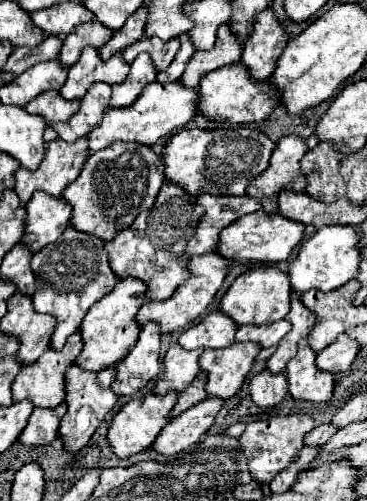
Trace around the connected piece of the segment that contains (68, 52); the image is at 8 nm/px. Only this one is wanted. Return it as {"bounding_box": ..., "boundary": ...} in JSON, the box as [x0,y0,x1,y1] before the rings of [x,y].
{"bounding_box":[59,21,113,67],"boundary":[[[91,21],[91,23],[83,23],[79,27],[75,27],[63,41],[63,49],[59,53],[59,61],[65,65],[65,67],[71,67],[79,55],[81,55],[81,49],[91,45],[91,47],[101,47],[105,45],[109,39],[113,37],[113,31],[107,29],[105,25],[99,25],[97,21]]]}

